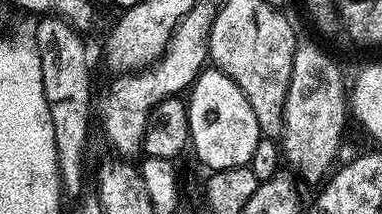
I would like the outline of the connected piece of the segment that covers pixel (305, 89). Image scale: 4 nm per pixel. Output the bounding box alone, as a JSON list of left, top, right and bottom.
[279,38,347,184]

